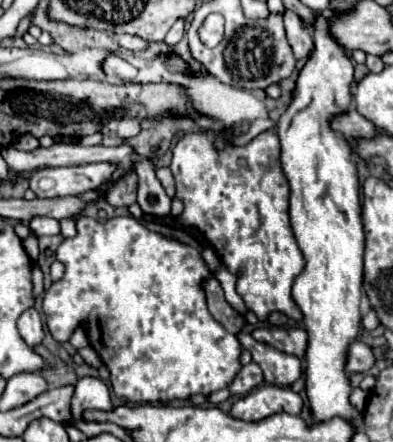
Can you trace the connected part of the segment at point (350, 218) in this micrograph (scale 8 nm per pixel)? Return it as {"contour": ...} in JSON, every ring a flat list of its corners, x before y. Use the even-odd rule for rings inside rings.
{"contour":[[320,17,314,27,314,51,300,71,294,99,278,123,282,171,290,183,290,221,306,259,304,271,294,281,292,297,302,309,304,327,308,329,304,371,314,421,358,417,348,401,352,385,344,373,344,363,348,343,360,333,364,231,352,149,348,141,330,127,330,119,348,111,352,105,352,77,354,67,350,57,328,37,326,21]]}

